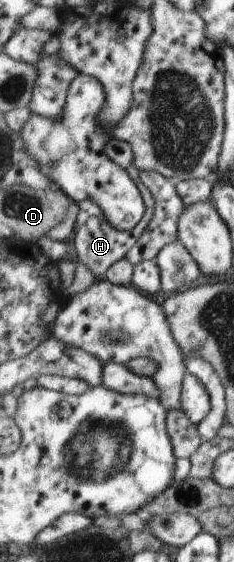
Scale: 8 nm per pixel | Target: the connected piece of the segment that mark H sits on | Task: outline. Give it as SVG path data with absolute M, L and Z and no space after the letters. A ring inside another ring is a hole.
M91 199L83 201L79 204L80 211L78 213L77 223L75 223L76 234L72 240L72 250L76 261L82 263L93 275L96 280L103 280L107 275L107 271L120 259L123 259L129 253L129 249L139 241L143 235L142 228L131 229L129 231L119 231L107 221L105 211L101 209Z

